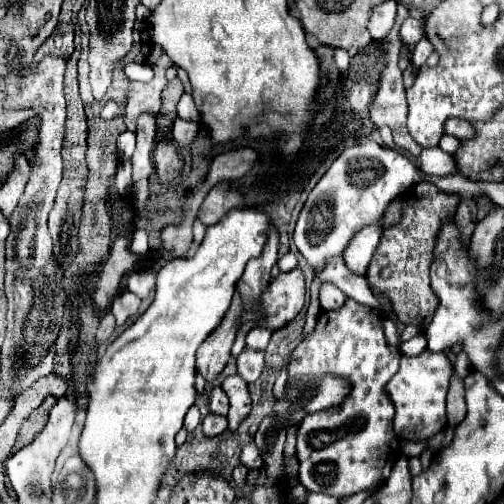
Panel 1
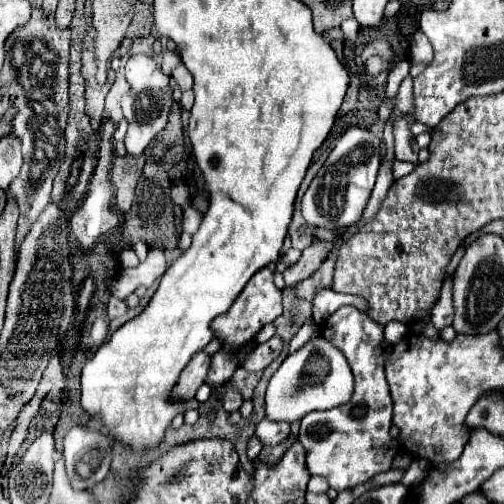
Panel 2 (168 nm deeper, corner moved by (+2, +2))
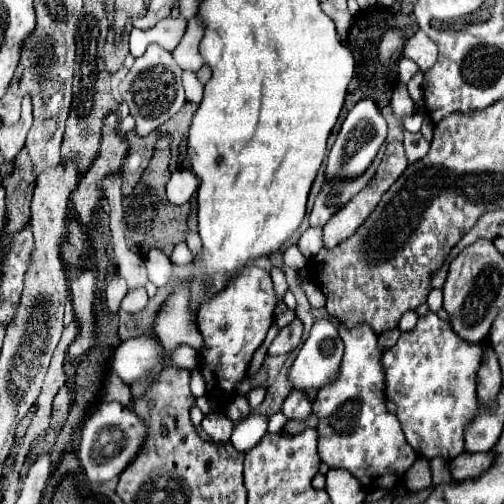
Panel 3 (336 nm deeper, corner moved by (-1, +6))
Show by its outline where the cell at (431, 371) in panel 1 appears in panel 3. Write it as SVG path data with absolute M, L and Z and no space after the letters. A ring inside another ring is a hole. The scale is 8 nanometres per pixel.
M436 313L418 317L412 331L400 335L398 343L384 351L382 369L388 399L396 405L406 441L418 455L428 459L454 459L464 453L464 427L477 411L476 371L484 345L462 341Z

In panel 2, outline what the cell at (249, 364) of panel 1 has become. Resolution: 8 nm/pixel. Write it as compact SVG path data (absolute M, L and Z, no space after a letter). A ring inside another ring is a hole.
M275 335L275 337L271 337L267 343L259 343L259 345L241 361L241 367L243 367L245 371L253 371L253 373L263 371L263 369L281 353L281 349L283 349L283 343L281 343L281 339Z

